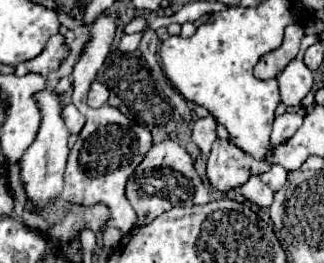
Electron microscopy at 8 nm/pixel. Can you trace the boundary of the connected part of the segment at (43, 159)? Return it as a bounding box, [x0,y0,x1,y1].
[19,89,69,211]

